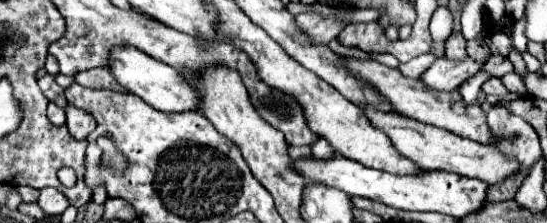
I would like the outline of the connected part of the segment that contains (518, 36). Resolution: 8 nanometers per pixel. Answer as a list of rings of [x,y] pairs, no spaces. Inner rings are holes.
[[[526,16],[517,21],[514,24],[514,31],[511,36],[512,43],[519,53],[524,52],[527,49],[528,39],[524,35],[524,29],[526,27]]]

